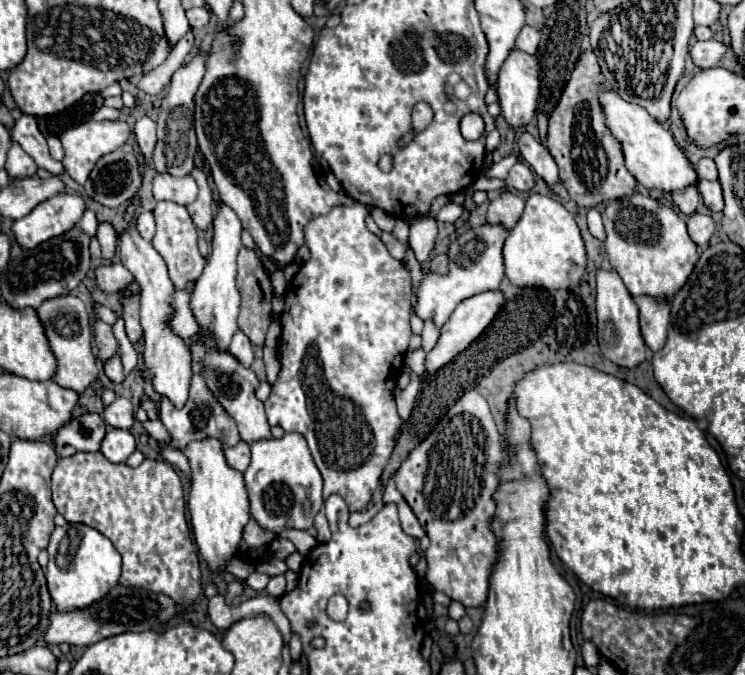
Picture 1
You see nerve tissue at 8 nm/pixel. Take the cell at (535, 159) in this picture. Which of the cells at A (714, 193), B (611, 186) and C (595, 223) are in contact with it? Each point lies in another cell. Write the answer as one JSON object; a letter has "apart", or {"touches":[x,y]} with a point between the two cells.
{"A":"apart","B":{"touches":[555,162]},"C":"apart"}

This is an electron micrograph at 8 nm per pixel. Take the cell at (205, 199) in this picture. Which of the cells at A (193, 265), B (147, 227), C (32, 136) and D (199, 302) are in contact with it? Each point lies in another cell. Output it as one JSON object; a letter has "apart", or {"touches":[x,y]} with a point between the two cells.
{"A":{"touches":[192,219]},"B":"apart","C":"apart","D":{"touches":[213,214]}}

